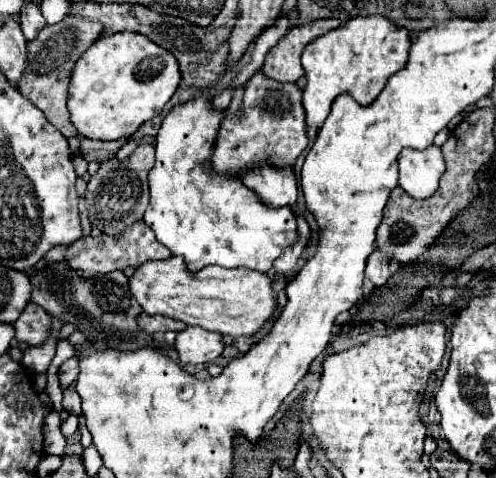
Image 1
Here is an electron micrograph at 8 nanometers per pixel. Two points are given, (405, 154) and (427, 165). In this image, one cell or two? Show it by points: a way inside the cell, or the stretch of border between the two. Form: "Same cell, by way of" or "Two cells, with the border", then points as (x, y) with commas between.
Same cell, by way of (416, 158), (425, 167)

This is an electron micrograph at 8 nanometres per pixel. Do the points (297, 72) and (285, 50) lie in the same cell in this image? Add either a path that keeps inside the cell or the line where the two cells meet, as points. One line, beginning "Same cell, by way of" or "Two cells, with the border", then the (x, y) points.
Same cell, by way of (290, 61)

